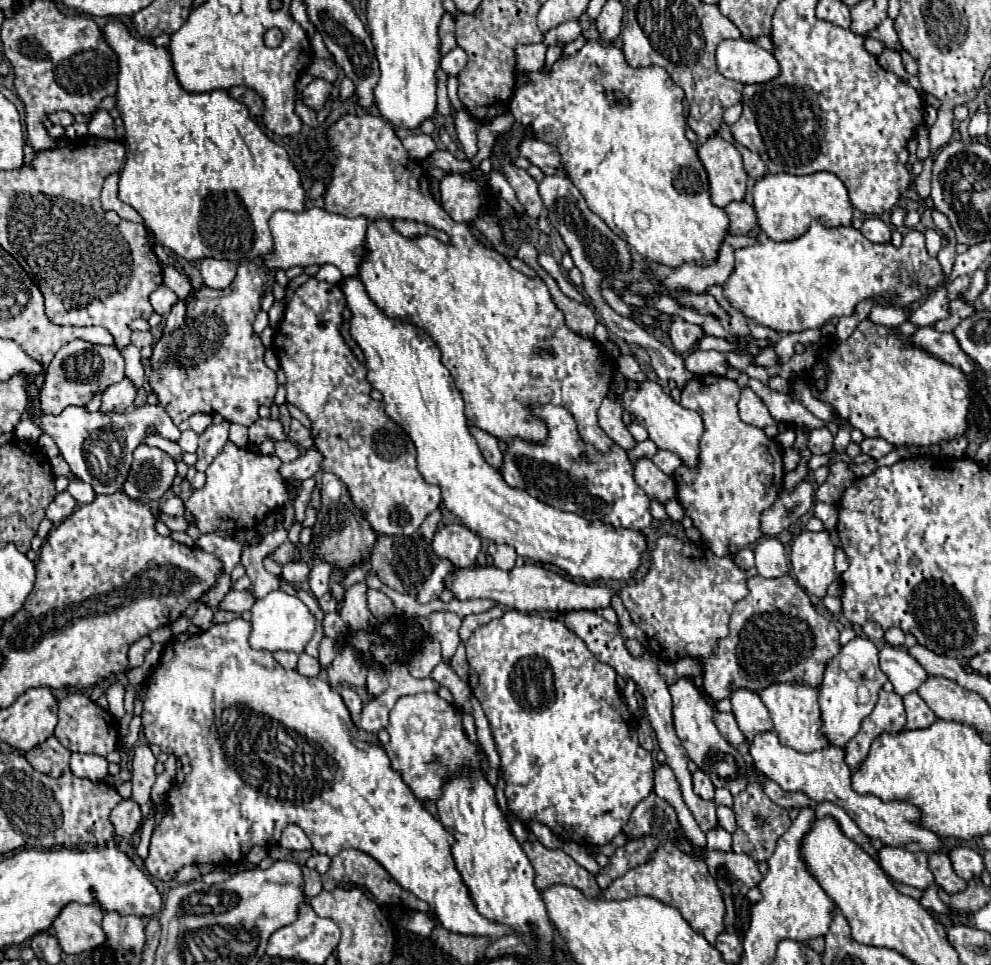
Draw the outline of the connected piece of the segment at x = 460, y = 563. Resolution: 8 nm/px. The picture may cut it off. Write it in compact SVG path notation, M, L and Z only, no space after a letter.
M447 525L437 529L431 547L437 557L449 559L455 567L463 569L475 563L475 557L481 551L481 539L463 525Z

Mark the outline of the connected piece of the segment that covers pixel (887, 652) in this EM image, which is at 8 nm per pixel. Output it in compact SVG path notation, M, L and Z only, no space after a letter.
M885 645L879 649L879 667L893 683L897 695L907 695L917 691L917 687L927 679L925 669L901 647Z

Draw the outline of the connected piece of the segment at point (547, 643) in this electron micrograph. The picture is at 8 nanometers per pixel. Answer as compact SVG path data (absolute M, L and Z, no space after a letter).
M509 609L505 611L501 619L493 619L487 625L481 625L479 629L475 629L465 647L467 647L467 663L469 663L469 687L489 719L495 747L501 757L501 771L505 779L505 797L507 797L509 815L521 823L539 821L547 825L563 841L573 841L583 847L593 847L593 845L599 847L599 845L611 843L613 837L621 833L623 827L627 825L635 805L653 791L653 759L651 759L651 753L647 753L637 741L637 733L633 731L635 729L633 717L629 715L627 705L615 685L615 677L617 677L615 669L605 663L599 663L593 657L593 653L587 649L587 645L563 623L555 621L549 615L521 613L515 609Z

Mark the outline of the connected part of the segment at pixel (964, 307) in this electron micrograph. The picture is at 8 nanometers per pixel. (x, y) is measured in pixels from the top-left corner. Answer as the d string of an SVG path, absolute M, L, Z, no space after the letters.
M955 299L955 301L951 301L951 315L949 315L947 319L943 319L943 321L937 321L933 327L939 329L939 331L955 331L955 327L957 327L963 319L971 317L973 313L975 313L973 303L967 303L967 301L963 301L963 299Z

